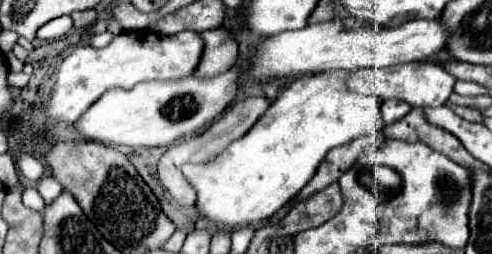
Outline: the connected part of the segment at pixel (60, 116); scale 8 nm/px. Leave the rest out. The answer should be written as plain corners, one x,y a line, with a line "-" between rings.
151,29
141,31
123,31
113,37
107,47
75,47
67,53
59,65
57,83
47,103
49,121
59,123
75,123
87,107
93,105
105,91
113,87
133,89
141,81
165,81
179,79
191,75
203,55
203,39
201,33
179,31
175,35
161,35

